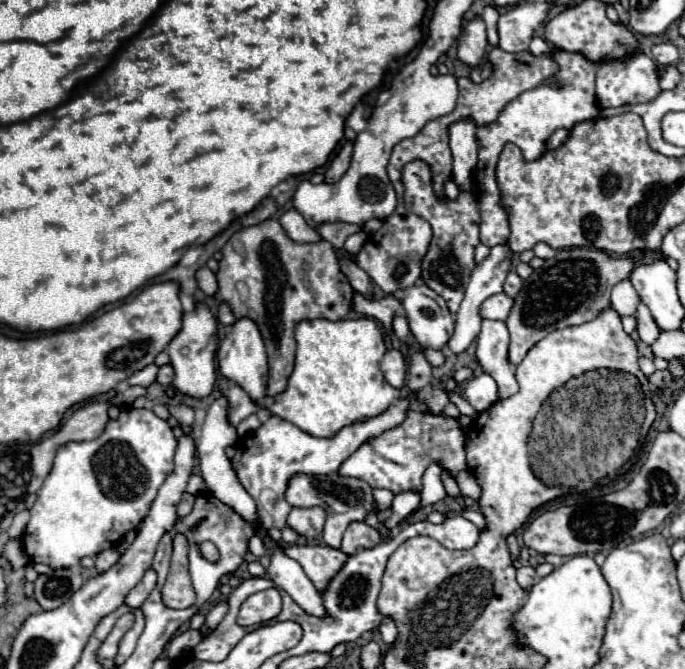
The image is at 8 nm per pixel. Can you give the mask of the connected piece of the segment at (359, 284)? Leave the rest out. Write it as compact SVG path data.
M340 257L340 265L342 265L342 273L348 277L350 285L354 287L354 291L360 293L360 295L364 295L366 299L372 299L374 297L374 293L372 293L372 281L366 275L366 271L362 271L354 261L342 259L342 257Z

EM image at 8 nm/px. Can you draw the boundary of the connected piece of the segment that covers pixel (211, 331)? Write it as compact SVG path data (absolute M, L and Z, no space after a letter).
M198 305L194 313L184 313L182 317L182 329L168 345L168 355L172 361L172 367L176 371L172 385L194 399L204 399L212 393L214 381L216 381L216 367L214 367L214 353L218 349L218 337L216 337L216 319L208 311L206 305Z

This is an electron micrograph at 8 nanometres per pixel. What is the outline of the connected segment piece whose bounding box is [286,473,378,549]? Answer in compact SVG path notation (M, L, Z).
M336 473L324 475L324 477L312 477L312 475L296 475L290 479L290 485L286 489L286 499L292 507L322 507L326 511L326 525L324 525L324 541L326 545L340 549L342 535L346 527L354 521L364 521L368 513L378 513L372 487L362 479L352 477L340 477Z

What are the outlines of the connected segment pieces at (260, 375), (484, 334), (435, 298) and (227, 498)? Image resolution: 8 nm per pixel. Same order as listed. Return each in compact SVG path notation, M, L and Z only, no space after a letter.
M238 319L224 341L220 343L220 349L216 353L218 357L218 371L222 377L234 381L238 387L242 387L258 407L262 407L266 399L266 383L268 383L268 363L266 363L266 349L262 343L262 335L254 321L250 319Z
M484 319L476 343L476 357L484 373L496 379L500 399L506 399L518 391L514 365L510 365L508 361L508 345L510 345L510 333L506 323Z
M412 285L410 289L406 289L406 297L402 299L402 305L406 311L410 331L422 349L446 347L446 343L450 341L450 335L454 333L454 315L448 311L446 301L436 291L432 291L426 285Z
M220 397L216 399L208 413L206 413L206 419L198 431L198 443L196 443L196 455L198 455L198 467L200 467L200 473L206 481L206 487L208 487L208 493L216 495L222 503L226 503L228 507L232 507L236 513L240 513L246 521L256 521L256 503L254 499L244 491L244 487L238 483L236 479L236 473L230 465L230 459L226 457L224 449L228 445L234 445L238 439L236 435L236 429L228 425L226 421L226 399Z

